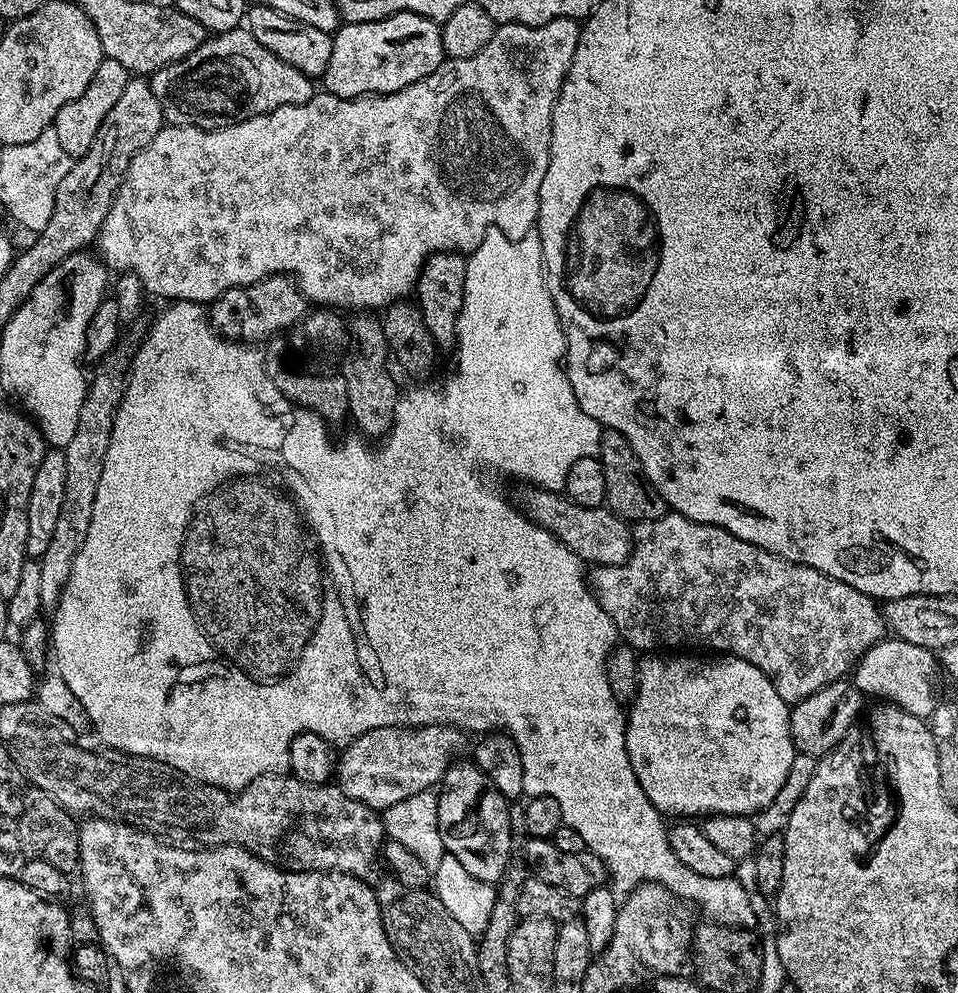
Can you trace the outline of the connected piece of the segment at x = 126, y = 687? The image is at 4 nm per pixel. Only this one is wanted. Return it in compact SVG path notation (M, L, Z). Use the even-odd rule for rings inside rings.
M491 231L482 238L482 242L467 257L468 273L464 283L464 301L462 310L456 319L456 338L454 348L456 352L456 372L452 372L441 384L428 384L432 382L420 382L417 388L412 388L408 393L401 395L396 402L396 417L388 435L379 441L377 448L367 448L365 437L359 434L351 434L345 440L335 444L328 440L329 425L321 421L309 408L290 406L289 400L280 395L278 386L274 382L270 368L264 365L264 356L256 346L249 346L235 340L225 340L208 319L205 305L191 300L178 300L167 305L168 308L152 324L148 337L140 344L140 349L135 349L132 357L132 367L129 368L124 386L124 397L116 411L114 418L114 430L110 434L110 450L106 450L106 466L102 466L102 478L98 482L98 494L94 494L94 514L90 514L90 531L86 534L86 542L82 542L82 550L74 558L74 570L70 570L70 578L60 595L60 602L54 609L56 617L50 620L50 652L56 655L55 671L63 681L70 686L72 693L82 702L86 714L89 716L90 728L98 737L101 744L110 746L119 752L125 752L131 756L148 756L151 760L157 760L168 764L176 772L188 776L191 780L198 780L202 784L225 788L227 792L240 792L247 784L254 782L259 776L270 776L276 773L284 774L289 771L288 763L290 754L288 747L293 738L300 732L313 732L322 738L326 738L334 746L346 746L354 738L366 734L370 730L378 730L386 726L427 726L429 724L450 724L469 733L491 734L495 731L505 733L518 746L518 754L522 758L522 782L524 783L524 796L549 796L562 806L562 818L565 824L569 824L578 834L582 834L582 842L585 849L592 852L608 868L608 880L611 887L617 893L627 894L641 884L649 882L661 884L663 888L672 884L672 868L668 868L668 828L666 820L655 806L646 798L634 770L630 766L630 758L626 750L626 712L622 704L611 693L610 684L607 682L607 660L609 653L618 644L618 633L610 614L602 610L600 603L596 601L596 595L592 592L589 581L586 579L586 568L581 560L570 549L544 528L528 519L519 507L508 504L508 500L492 484L484 481L480 468L493 468L496 472L505 472L508 476L517 476L520 480L528 480L529 485L539 486L547 492L560 492L566 482L566 474L570 474L570 466L578 462L578 458L587 456L599 457L600 433L602 425L582 406L578 406L578 398L574 398L574 390L568 381L568 369L564 363L568 347L564 341L564 327L556 313L556 307L552 301L552 295L548 289L546 273L544 271L544 255L540 245L540 235L535 232L526 234L526 238L512 239L504 232ZM416 620L416 632L400 632L396 624L412 624Z

